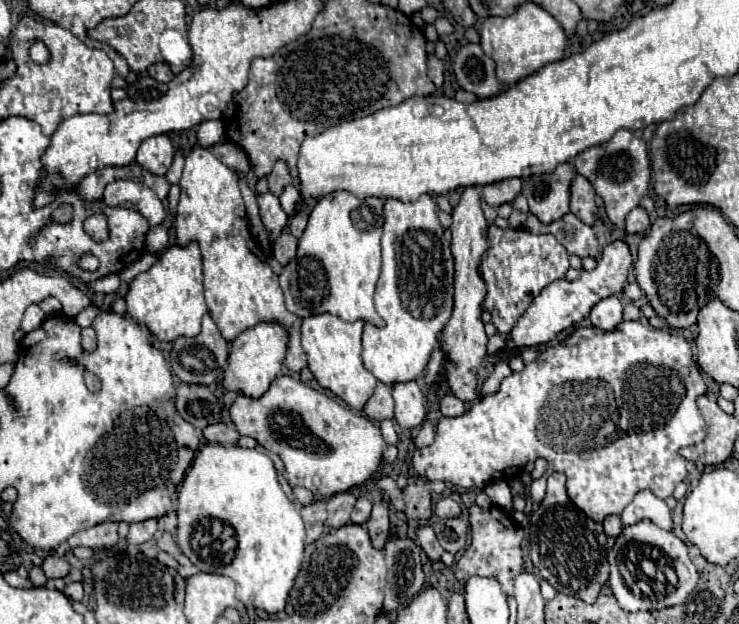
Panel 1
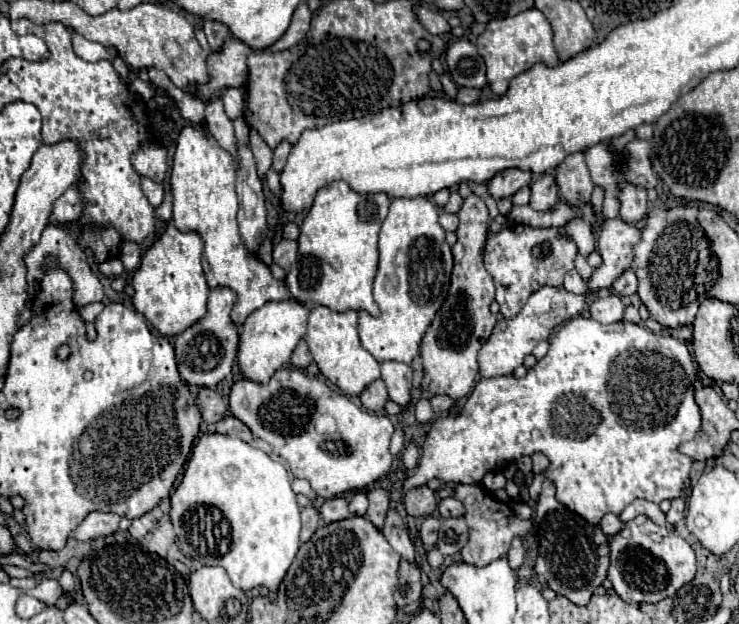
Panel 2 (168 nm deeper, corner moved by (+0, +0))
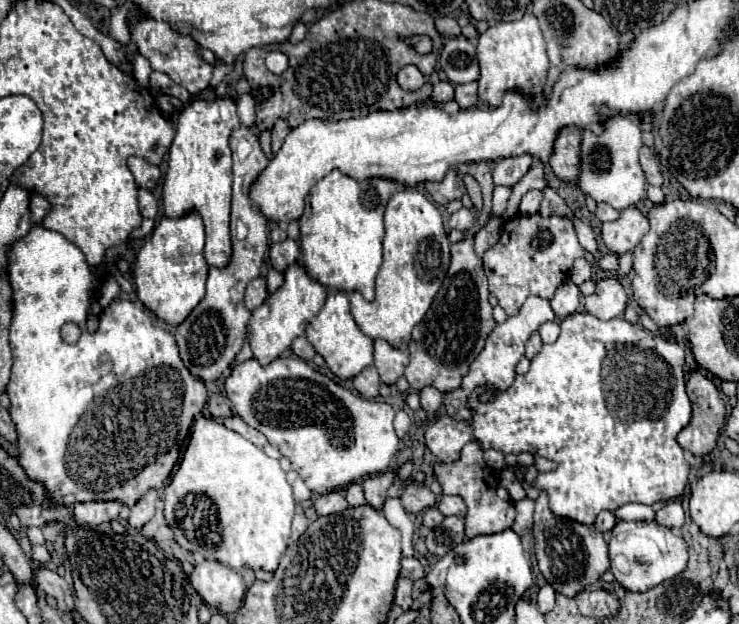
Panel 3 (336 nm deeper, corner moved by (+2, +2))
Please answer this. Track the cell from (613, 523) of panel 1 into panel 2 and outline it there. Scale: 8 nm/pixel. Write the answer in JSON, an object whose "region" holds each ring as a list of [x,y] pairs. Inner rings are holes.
{"region":[[[606,514],[600,522],[600,528],[606,536],[614,536],[614,534],[618,534],[618,530],[622,530],[622,522],[616,514]]]}

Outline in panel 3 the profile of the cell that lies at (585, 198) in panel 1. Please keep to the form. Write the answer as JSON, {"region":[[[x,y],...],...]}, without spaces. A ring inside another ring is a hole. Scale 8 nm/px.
{"region":[[[566,128],[556,140],[556,150],[548,164],[562,182],[576,182],[580,176],[580,136],[578,128]]]}

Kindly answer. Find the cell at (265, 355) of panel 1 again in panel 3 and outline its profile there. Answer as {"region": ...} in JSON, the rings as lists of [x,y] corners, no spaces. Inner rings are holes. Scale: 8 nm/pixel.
{"region":[[[296,262],[284,272],[284,284],[274,294],[270,294],[264,304],[256,310],[252,310],[250,322],[248,322],[248,342],[252,348],[252,354],[260,364],[270,364],[272,360],[280,358],[284,354],[292,340],[298,336],[304,336],[304,330],[308,322],[320,312],[326,300],[326,288],[318,282],[312,282],[304,268]]]}

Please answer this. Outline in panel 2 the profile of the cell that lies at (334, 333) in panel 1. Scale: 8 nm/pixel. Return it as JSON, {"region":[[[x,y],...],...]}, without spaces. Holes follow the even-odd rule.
{"region":[[[314,306],[308,318],[308,332],[304,336],[320,372],[348,396],[358,396],[370,382],[380,378],[380,364],[368,350],[362,348],[356,326],[358,326],[356,310],[334,312],[326,306]]]}

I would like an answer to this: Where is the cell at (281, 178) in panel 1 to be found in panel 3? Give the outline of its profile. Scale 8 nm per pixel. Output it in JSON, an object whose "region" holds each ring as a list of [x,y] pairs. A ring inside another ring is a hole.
{"region":[[[278,120],[278,122],[274,124],[274,128],[272,128],[272,152],[274,152],[274,154],[280,150],[280,146],[282,146],[284,138],[288,136],[288,132],[290,132],[290,128],[288,128],[286,120]]]}

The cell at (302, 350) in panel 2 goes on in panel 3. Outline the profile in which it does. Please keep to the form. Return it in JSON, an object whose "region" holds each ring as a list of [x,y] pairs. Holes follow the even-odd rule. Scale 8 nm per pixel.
{"region":[[[300,336],[300,338],[296,338],[294,342],[292,342],[292,352],[296,354],[296,356],[300,356],[302,360],[312,360],[312,356],[316,354],[314,352],[314,348],[312,348],[312,344],[306,340],[306,336]]]}

